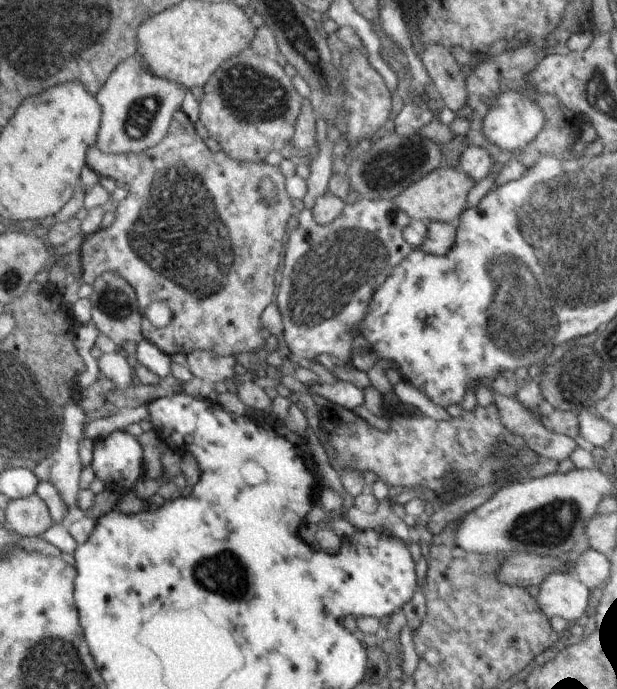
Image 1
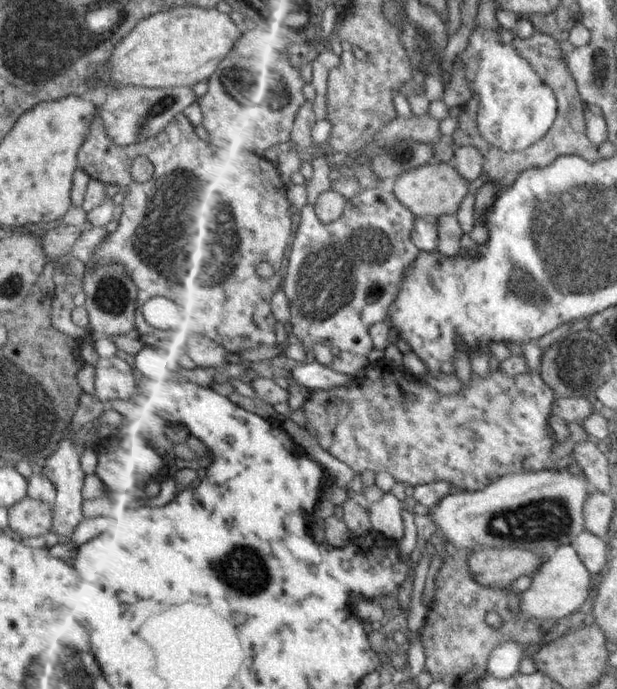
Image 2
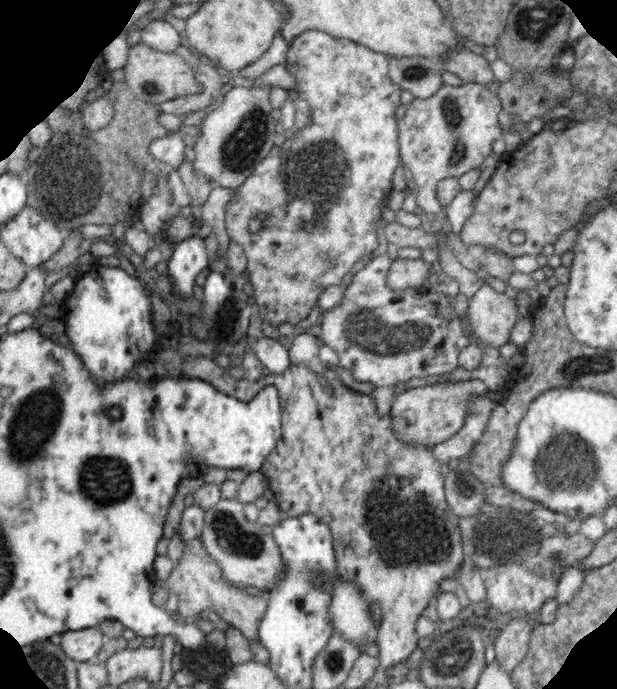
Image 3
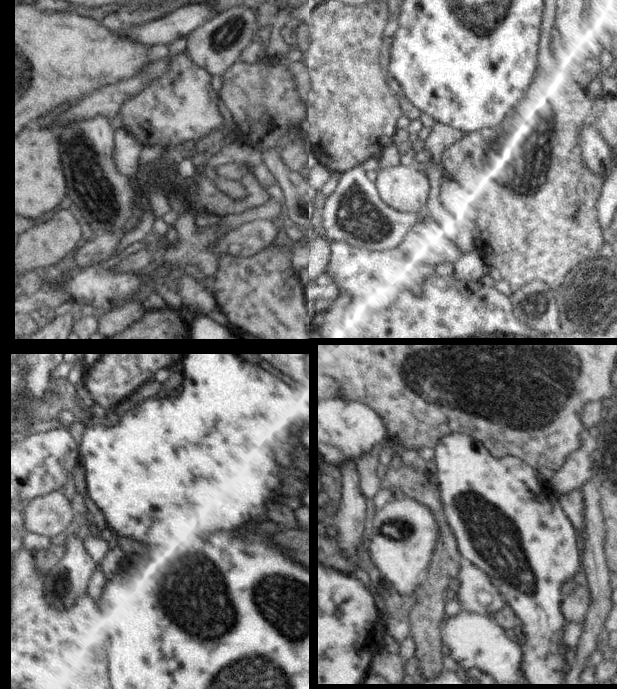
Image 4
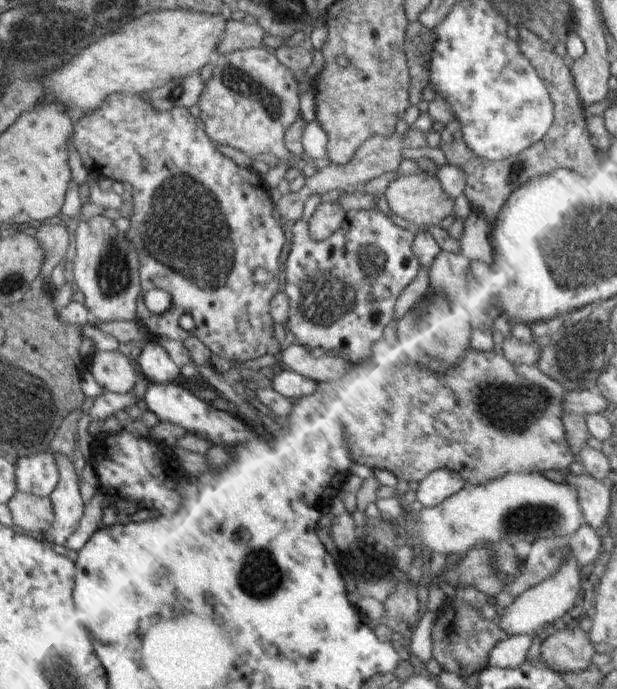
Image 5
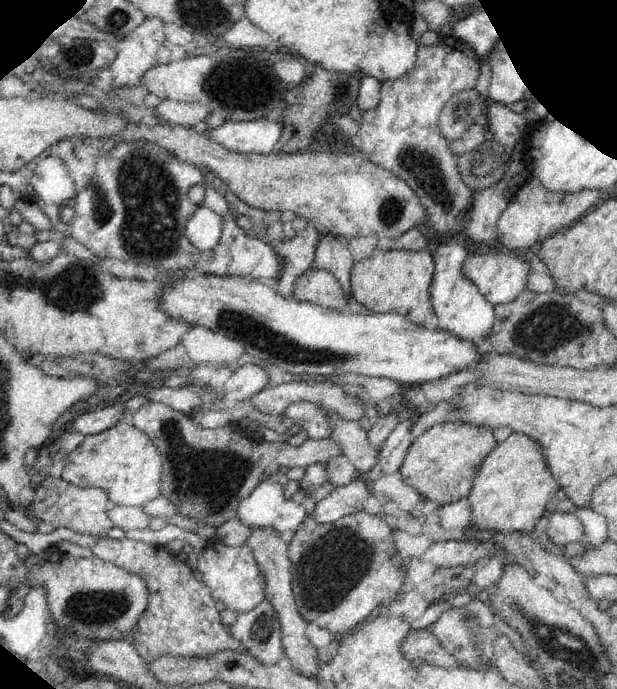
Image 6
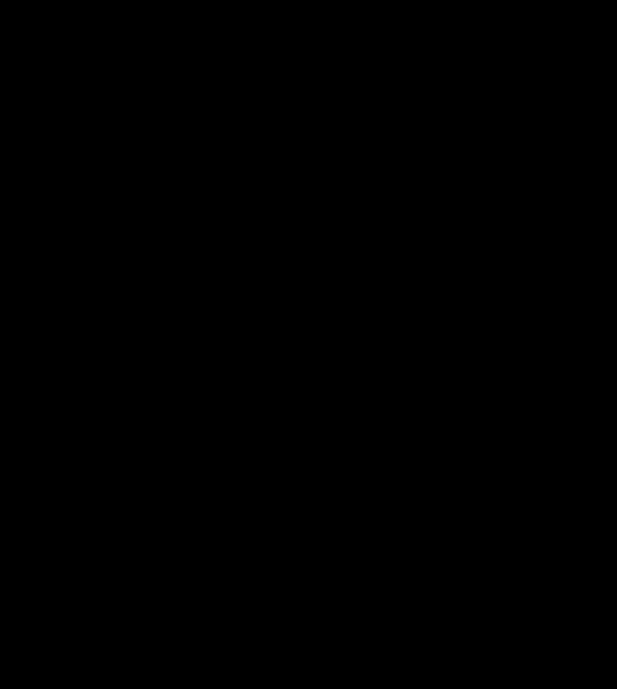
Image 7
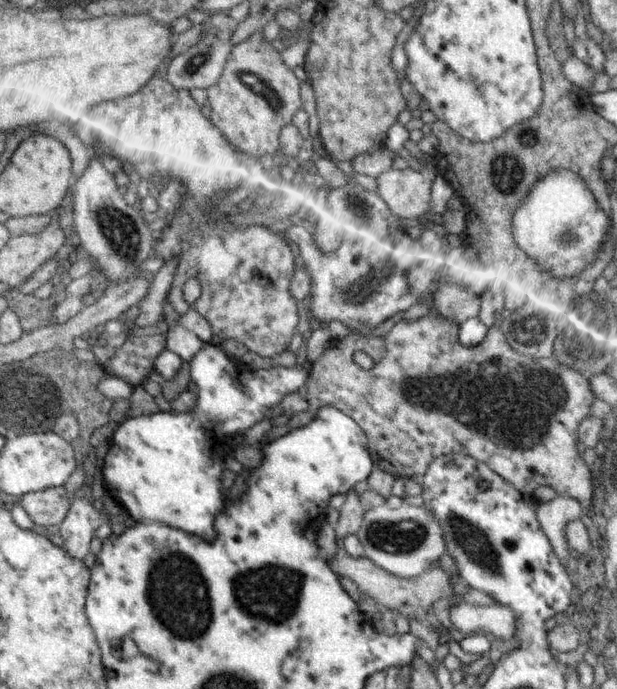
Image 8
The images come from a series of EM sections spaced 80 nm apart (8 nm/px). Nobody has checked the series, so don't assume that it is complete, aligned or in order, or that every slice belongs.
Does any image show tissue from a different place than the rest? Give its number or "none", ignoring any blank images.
6

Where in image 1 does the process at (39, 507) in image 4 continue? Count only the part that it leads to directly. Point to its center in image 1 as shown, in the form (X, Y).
(29, 517)

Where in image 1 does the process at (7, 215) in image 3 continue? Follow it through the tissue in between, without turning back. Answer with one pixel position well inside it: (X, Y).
(18, 484)

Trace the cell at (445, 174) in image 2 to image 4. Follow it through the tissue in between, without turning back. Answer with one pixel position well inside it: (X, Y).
(405, 188)

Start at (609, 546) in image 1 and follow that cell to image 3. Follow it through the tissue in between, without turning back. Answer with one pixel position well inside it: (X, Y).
(342, 470)

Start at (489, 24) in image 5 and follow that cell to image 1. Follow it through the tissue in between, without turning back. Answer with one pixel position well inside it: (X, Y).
(515, 121)

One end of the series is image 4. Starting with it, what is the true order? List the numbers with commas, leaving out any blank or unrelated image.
4, 8, 3, 5, 2, 1

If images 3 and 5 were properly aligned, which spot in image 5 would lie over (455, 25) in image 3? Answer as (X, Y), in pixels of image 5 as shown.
(182, 19)

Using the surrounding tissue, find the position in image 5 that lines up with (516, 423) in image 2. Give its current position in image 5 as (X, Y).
(518, 425)

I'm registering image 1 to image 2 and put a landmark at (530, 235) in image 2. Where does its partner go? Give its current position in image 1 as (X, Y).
(528, 241)

